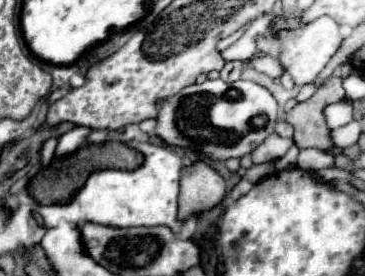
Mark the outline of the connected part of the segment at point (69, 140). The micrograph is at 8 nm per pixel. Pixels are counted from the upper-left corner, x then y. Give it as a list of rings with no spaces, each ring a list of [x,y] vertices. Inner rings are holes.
[[[78,125],[78,127],[74,127],[72,131],[64,133],[64,135],[60,137],[60,141],[58,141],[56,157],[64,157],[64,155],[76,151],[76,149],[86,141],[88,135],[90,135],[90,127],[82,127],[82,125]]]

